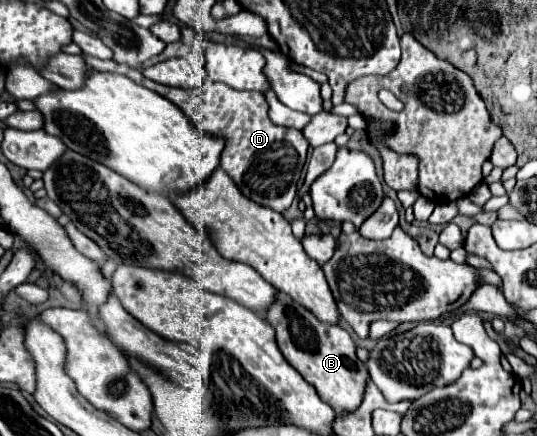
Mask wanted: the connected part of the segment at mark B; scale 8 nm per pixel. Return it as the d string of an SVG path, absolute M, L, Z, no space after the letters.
M285 293L277 295L277 301L269 307L265 319L271 323L271 327L277 333L277 345L279 345L279 351L283 353L283 357L303 375L303 379L307 383L311 383L315 387L319 397L325 403L329 403L335 413L351 413L353 409L357 409L357 405L361 403L361 397L365 395L365 385L369 383L369 371L367 371L367 363L357 357L357 353L355 353L357 345L353 343L351 335L341 325L329 325L329 323L319 321L313 313L309 313L305 307L291 301L291 297Z

